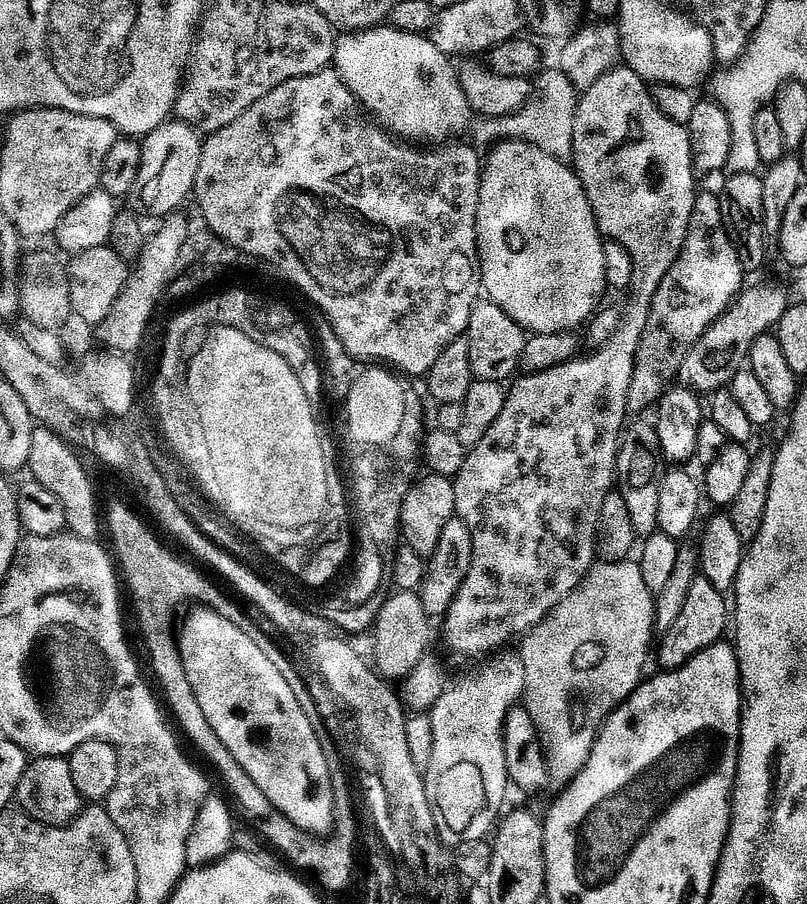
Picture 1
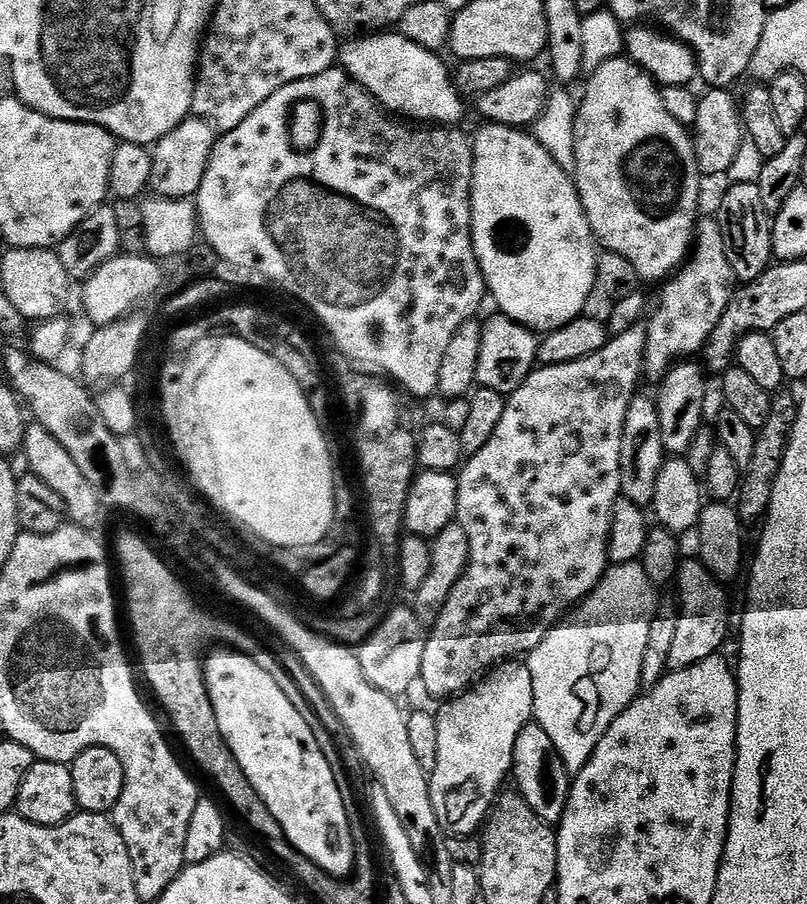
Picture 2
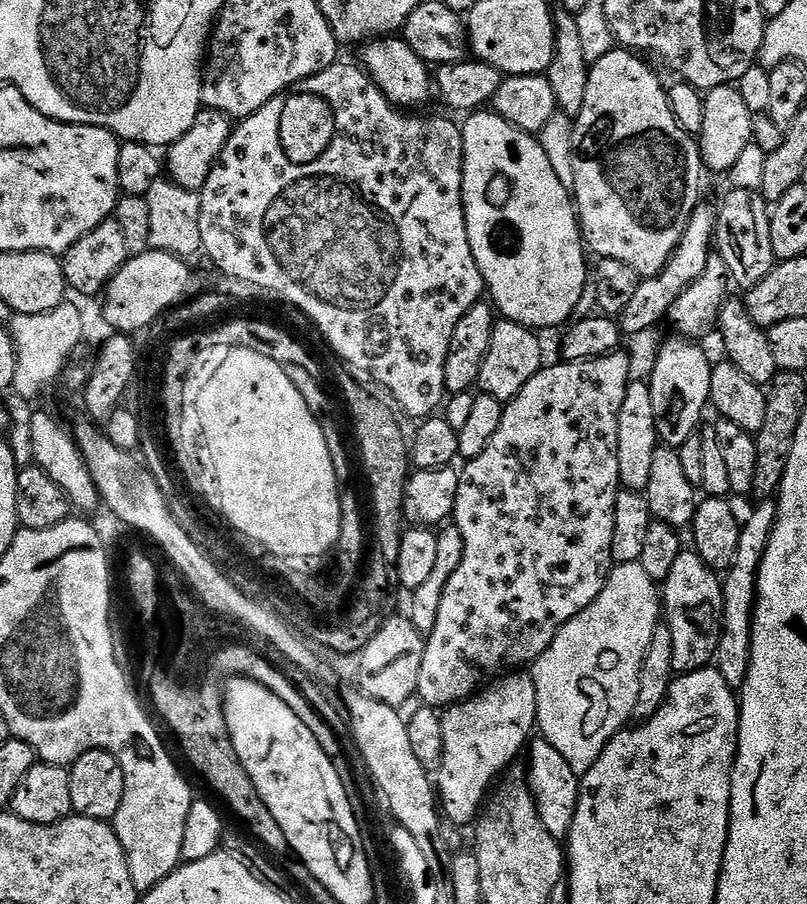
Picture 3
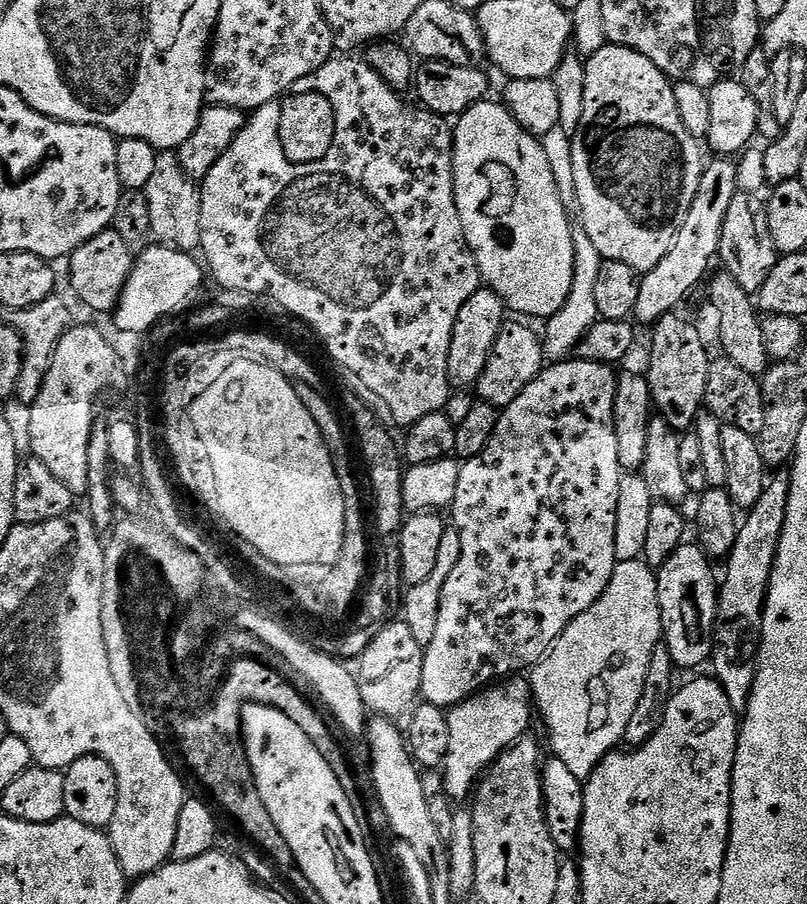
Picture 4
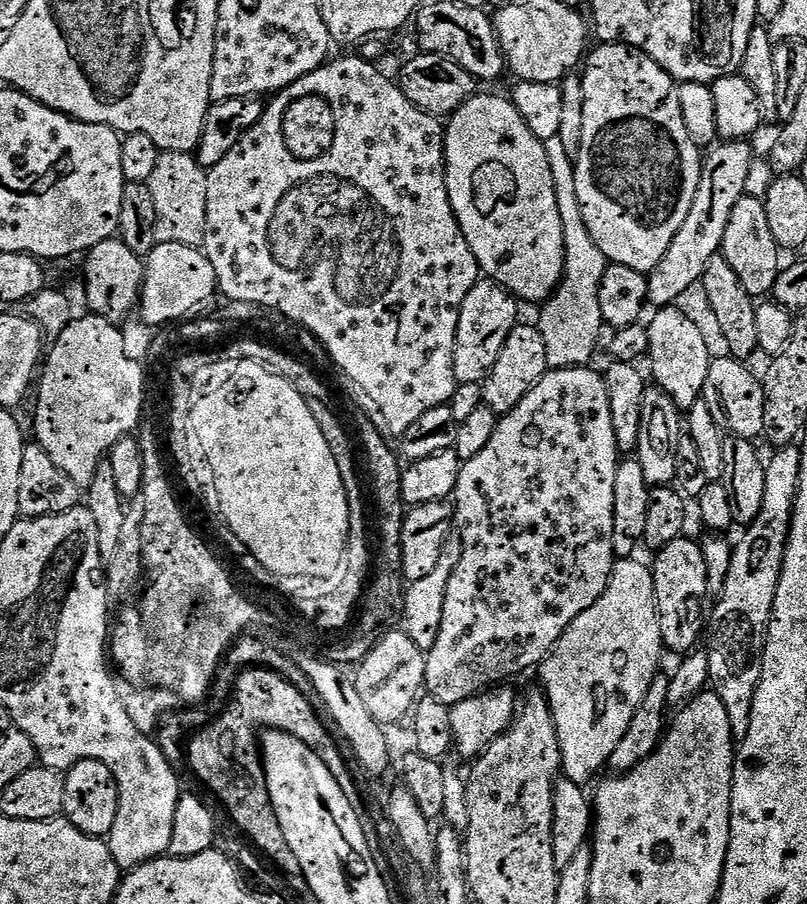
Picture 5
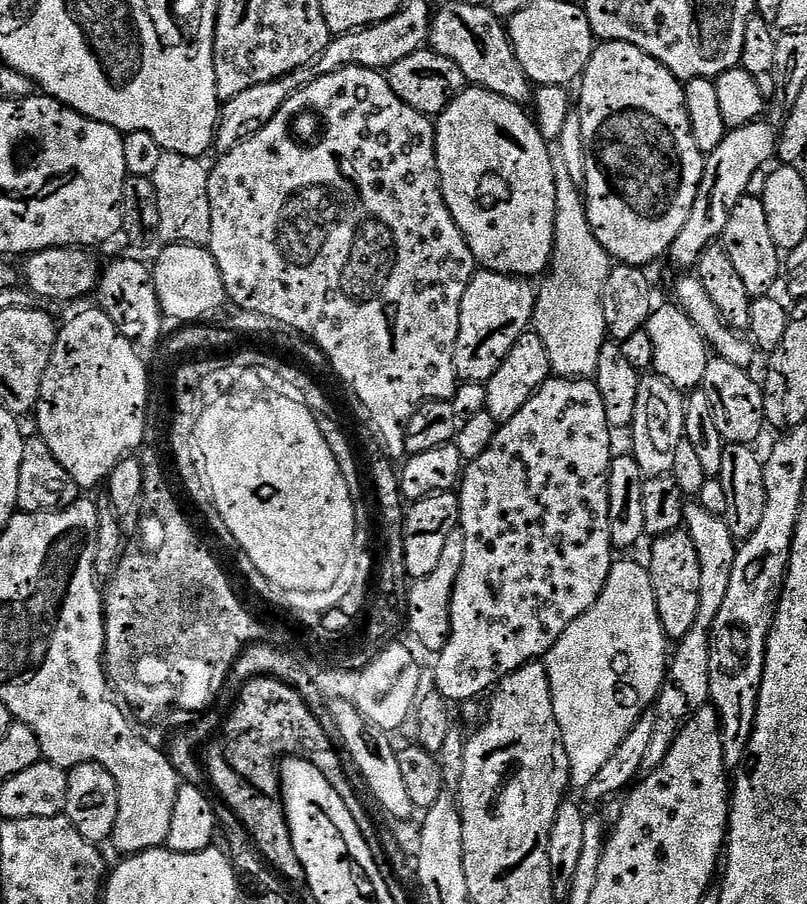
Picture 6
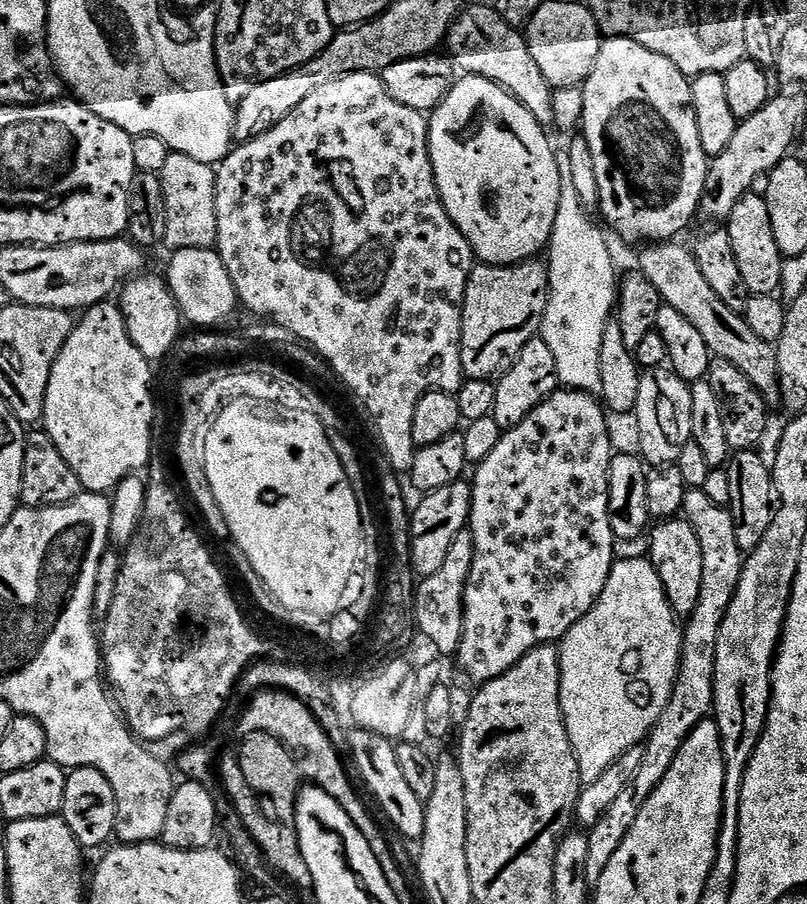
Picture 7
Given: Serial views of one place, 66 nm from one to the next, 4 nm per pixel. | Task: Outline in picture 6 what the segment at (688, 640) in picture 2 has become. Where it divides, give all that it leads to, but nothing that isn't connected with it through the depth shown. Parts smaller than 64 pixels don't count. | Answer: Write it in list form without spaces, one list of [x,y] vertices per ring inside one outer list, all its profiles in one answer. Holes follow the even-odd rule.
[[[684,530],[659,536],[651,544],[652,557],[646,560],[646,567],[654,586],[654,598],[658,602],[658,618],[669,641],[678,642],[686,638],[686,634],[690,634],[698,618],[698,598],[702,586],[702,566],[698,566],[698,550],[694,550],[694,542]]]

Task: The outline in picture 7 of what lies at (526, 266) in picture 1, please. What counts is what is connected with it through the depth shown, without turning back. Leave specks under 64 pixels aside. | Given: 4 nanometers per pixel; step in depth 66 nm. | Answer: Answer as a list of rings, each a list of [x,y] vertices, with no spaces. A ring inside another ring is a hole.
[[[461,75],[446,94],[446,98],[436,107],[436,111],[431,113],[428,122],[428,149],[432,159],[434,178],[440,191],[440,201],[444,203],[444,208],[448,211],[448,217],[455,222],[456,229],[470,242],[475,259],[479,263],[493,266],[523,264],[539,257],[547,249],[548,239],[554,230],[554,218],[558,215],[562,164],[561,161],[560,164],[556,161],[556,156],[552,153],[552,144],[548,141],[548,136],[544,132],[547,132],[545,125],[538,123],[534,118],[534,114],[530,114],[530,110],[526,110],[526,106],[522,106],[522,102],[518,102],[513,98],[505,88],[481,76]]]

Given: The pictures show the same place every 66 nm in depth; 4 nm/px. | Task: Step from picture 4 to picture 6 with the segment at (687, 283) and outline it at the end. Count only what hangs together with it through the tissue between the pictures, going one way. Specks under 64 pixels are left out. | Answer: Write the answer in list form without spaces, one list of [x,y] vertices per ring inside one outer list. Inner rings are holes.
[[[757,122],[731,129],[718,150],[707,153],[702,182],[698,186],[690,218],[686,218],[686,226],[682,226],[667,254],[669,261],[673,260],[678,267],[684,268],[680,270],[695,269],[706,249],[723,237],[734,206],[738,206],[743,196],[748,195],[750,178],[754,178],[754,174],[765,167],[764,163],[768,159],[771,161],[775,157],[778,132],[775,127],[772,129],[764,123]]]

